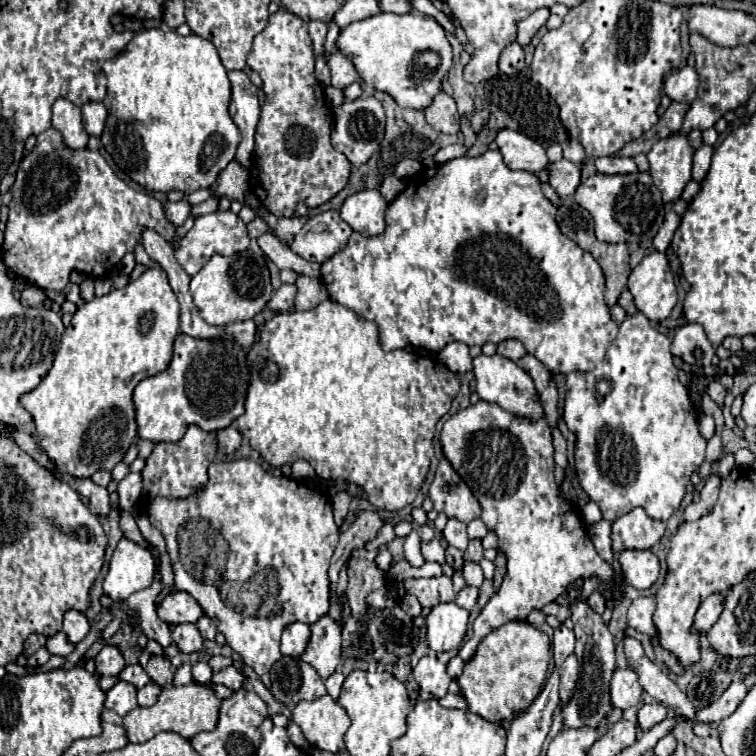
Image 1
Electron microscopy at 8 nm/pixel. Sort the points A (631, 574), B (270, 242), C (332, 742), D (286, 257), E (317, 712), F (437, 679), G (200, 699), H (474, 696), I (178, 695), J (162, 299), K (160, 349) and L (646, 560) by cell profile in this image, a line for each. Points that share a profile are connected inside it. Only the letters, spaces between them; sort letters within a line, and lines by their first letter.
A L
B D
C E
F
G I
H
J K

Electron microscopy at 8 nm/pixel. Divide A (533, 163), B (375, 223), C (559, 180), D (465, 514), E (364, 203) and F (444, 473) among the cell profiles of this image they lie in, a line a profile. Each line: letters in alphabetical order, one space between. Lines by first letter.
A
B E
C
D F

